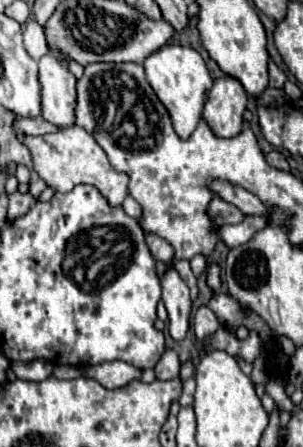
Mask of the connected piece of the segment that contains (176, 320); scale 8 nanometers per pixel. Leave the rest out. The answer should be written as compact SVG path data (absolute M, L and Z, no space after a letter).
M176 269L166 271L162 283L162 301L168 311L168 331L174 341L182 341L190 329L192 299L188 285L180 279Z

